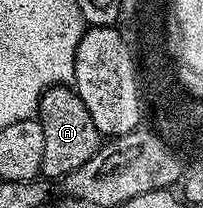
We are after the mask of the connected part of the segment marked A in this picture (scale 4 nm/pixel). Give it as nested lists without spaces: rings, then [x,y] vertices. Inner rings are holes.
[[[69,85],[48,87],[41,95],[36,118],[43,125],[43,161],[41,175],[46,180],[64,180],[66,175],[75,173],[79,165],[91,161],[91,157],[103,142],[103,137],[95,129],[95,121],[87,113],[87,105],[78,97],[76,90]]]

